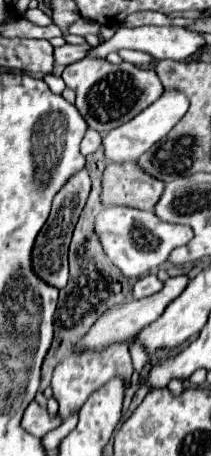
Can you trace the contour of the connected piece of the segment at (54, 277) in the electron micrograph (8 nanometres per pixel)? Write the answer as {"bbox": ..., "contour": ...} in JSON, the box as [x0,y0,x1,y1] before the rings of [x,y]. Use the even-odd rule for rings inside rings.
{"bbox":[32,169,92,289],"contour":[[[86,169],[78,171],[68,183],[64,183],[64,187],[58,191],[58,195],[54,197],[52,203],[52,213],[48,217],[48,221],[44,223],[44,227],[40,229],[36,241],[34,241],[34,249],[32,249],[32,267],[34,273],[48,285],[56,287],[56,289],[64,289],[64,285],[68,283],[68,245],[72,239],[72,231],[74,231],[74,221],[78,221],[88,193],[92,189],[92,181]]]}

